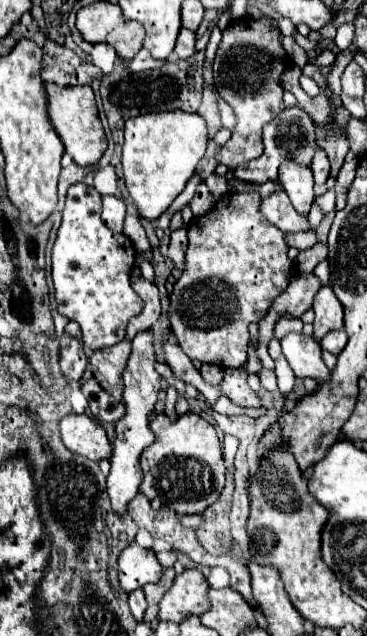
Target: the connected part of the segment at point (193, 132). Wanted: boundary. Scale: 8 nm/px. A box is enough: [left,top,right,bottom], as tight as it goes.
[124,110,208,221]

